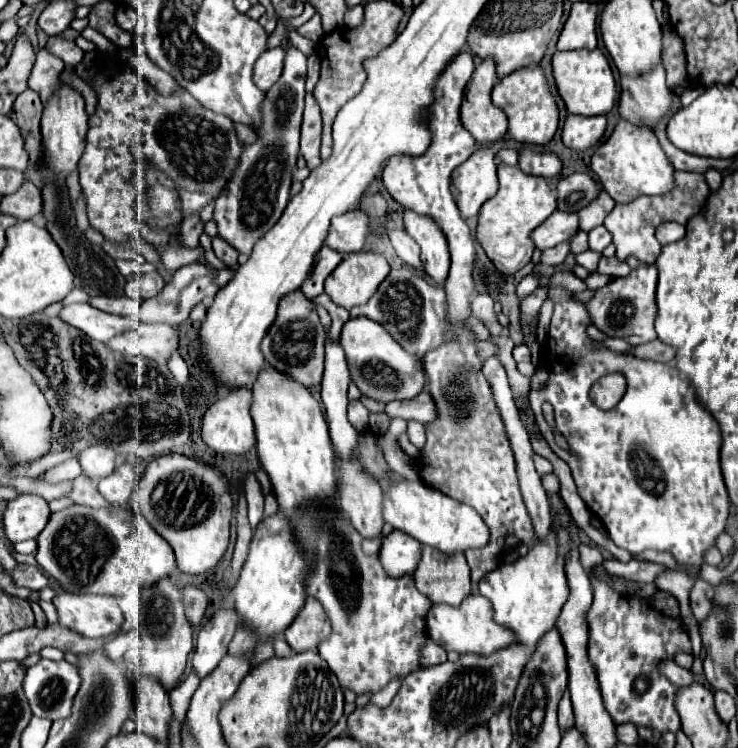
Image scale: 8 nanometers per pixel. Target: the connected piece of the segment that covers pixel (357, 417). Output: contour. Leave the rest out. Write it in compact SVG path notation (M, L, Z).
M360 400L349 402L347 416L349 422L353 423L353 427L355 427L359 433L365 433L365 431L367 431L367 417L369 417L369 411L361 405Z

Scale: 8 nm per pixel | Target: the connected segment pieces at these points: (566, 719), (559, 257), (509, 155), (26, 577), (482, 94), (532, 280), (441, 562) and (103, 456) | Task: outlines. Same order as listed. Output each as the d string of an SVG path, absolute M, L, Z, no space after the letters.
M565 691L563 699L559 701L559 729L567 731L575 727L575 717L573 717L573 707L571 707L571 699L569 699L569 691Z
M561 243L561 245L553 247L553 249L545 249L543 255L541 255L541 261L539 261L539 263L545 265L545 267L561 265L563 259L567 257L567 253L569 253L569 243Z
M501 149L495 158L496 164L505 163L507 165L517 165L519 154L512 149Z
M21 565L15 575L9 573L17 585L23 585L23 587L29 587L29 589L45 589L49 587L49 579L37 569L37 567L31 567L31 565Z
M481 59L465 89L461 105L461 123L477 143L493 143L507 133L507 115L491 101L491 89L497 83L493 59Z
M527 275L527 277L517 285L517 299L523 301L533 289L537 289L537 285L539 285L539 283L537 283L537 277L535 277L535 275Z
M423 547L413 577L417 589L433 603L455 607L471 593L469 565L463 553L445 555L433 547Z
M91 445L79 455L83 473L91 479L101 479L105 475L111 475L115 469L115 459L117 459L117 453L105 445Z

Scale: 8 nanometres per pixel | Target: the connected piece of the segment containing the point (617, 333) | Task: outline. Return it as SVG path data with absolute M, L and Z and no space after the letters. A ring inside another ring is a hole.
M641 265L631 271L627 277L617 277L605 287L597 289L589 303L585 303L591 323L603 331L607 337L625 339L631 345L641 345L657 339L653 321L657 315L655 305L655 285L657 285L657 267L655 265Z

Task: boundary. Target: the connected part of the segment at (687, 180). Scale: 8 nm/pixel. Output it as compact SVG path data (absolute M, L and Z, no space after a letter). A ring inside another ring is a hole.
M675 171L675 189L667 195L657 197L637 197L629 203L615 205L615 209L605 219L607 231L613 235L613 245L617 247L617 259L625 261L629 255L635 255L643 263L655 263L655 259L661 253L661 245L655 239L655 229L665 221L677 221L685 225L701 207L705 205L709 197L709 187L705 183L705 177L699 173L687 173L687 171Z

